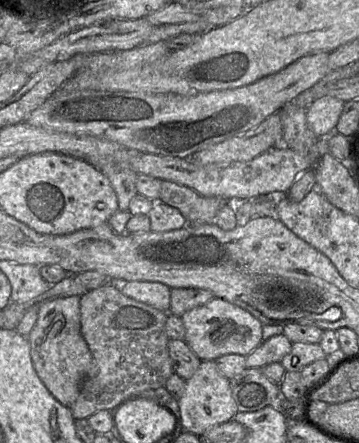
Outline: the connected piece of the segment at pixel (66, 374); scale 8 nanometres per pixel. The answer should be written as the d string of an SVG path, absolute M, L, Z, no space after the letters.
M59 297L41 303L37 323L28 340L40 380L62 405L69 408L76 401L92 363L92 354L81 334L80 297Z

